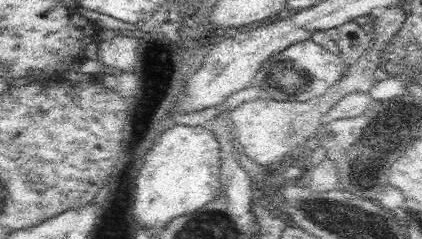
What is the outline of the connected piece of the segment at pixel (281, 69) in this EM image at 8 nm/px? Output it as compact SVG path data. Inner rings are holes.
M306 39L306 41L298 41L290 45L288 49L264 61L253 77L254 85L262 89L263 94L276 89L280 95L288 95L290 101L294 99L299 102L308 101L324 96L327 89L342 77L341 64L339 56Z

